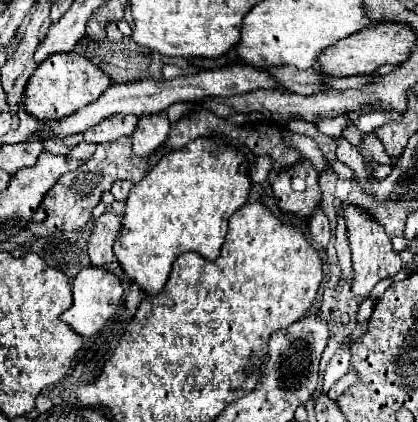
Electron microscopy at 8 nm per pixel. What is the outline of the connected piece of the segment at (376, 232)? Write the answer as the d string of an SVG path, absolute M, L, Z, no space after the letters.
M348 204L344 208L344 218L348 224L348 240L350 240L350 248L352 248L352 266L354 266L352 292L360 298L368 298L372 288L376 286L376 282L380 282L386 276L396 274L402 268L402 260L400 260L398 252L392 248L384 226L378 220L374 220L368 210L364 210L356 204Z

